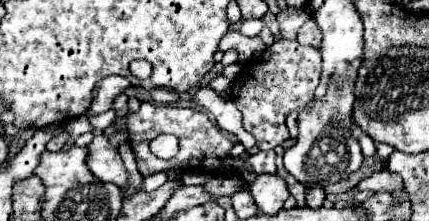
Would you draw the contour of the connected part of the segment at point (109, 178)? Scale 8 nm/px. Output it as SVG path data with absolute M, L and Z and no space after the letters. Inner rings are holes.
M94 136L94 140L88 144L86 164L88 170L102 182L112 182L120 188L124 188L128 182L128 172L124 168L124 162L106 136Z

